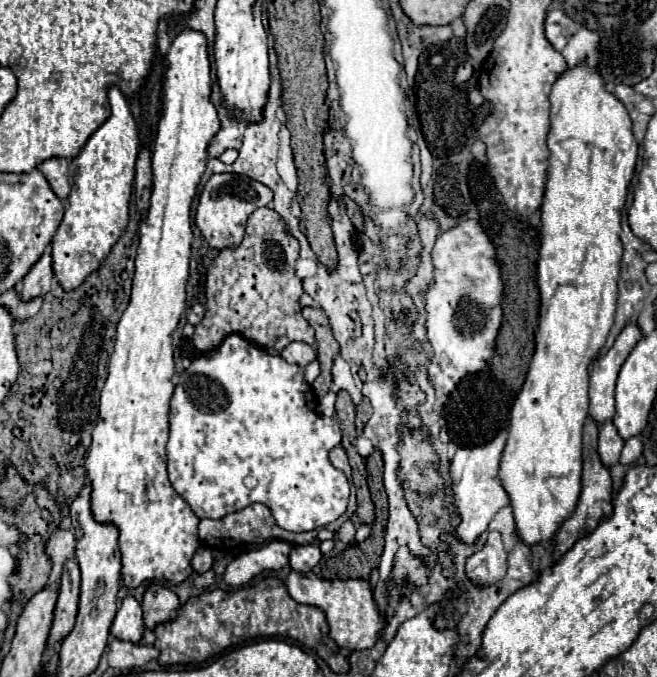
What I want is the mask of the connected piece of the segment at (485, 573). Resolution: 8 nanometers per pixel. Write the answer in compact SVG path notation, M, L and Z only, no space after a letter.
M497 530L487 532L485 546L471 554L465 564L465 576L475 586L491 586L497 584L507 572L507 552L503 548L501 534Z

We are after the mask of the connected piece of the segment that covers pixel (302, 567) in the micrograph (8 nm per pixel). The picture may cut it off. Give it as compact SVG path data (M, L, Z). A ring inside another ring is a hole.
M305 544L305 546L293 546L291 548L291 568L299 574L311 572L313 566L321 560L321 550L317 544Z

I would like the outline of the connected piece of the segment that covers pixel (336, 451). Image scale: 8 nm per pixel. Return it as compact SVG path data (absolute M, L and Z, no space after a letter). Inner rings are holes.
M335 446L331 452L329 452L329 460L331 464L335 464L335 468L343 470L347 476L351 476L351 466L347 462L347 454L343 450L343 446Z

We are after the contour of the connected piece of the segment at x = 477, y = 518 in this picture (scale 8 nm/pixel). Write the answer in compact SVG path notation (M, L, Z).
M503 430L497 438L493 438L485 446L459 448L457 454L451 458L451 466L449 466L451 492L453 492L453 504L457 508L457 518L459 518L455 536L463 544L473 544L483 532L487 532L489 522L493 520L497 510L509 504L509 496L505 488L499 484L499 476L497 476L505 440L507 440L507 430Z

